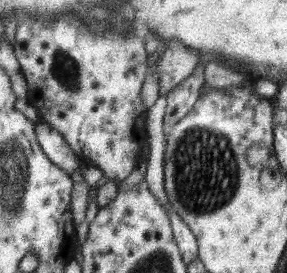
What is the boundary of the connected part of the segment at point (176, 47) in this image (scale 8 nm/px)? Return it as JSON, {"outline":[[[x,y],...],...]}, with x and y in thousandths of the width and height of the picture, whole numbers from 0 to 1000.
{"outline":[[[596,147],[582,161],[568,209],[540,238],[557,282],[561,326],[554,326],[554,341],[561,352],[578,352],[575,344],[631,304],[638,286],[666,275],[700,231],[693,183],[645,168],[631,147]]]}

